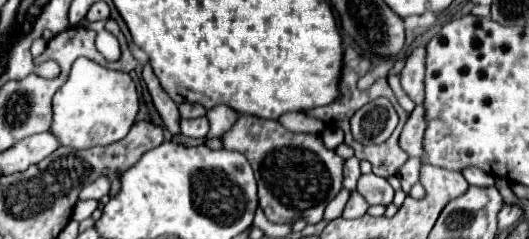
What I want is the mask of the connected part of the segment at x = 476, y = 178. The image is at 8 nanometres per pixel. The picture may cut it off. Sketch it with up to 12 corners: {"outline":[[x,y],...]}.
{"outline":[[466,168],[464,178],[472,186],[494,186],[490,174]]}

